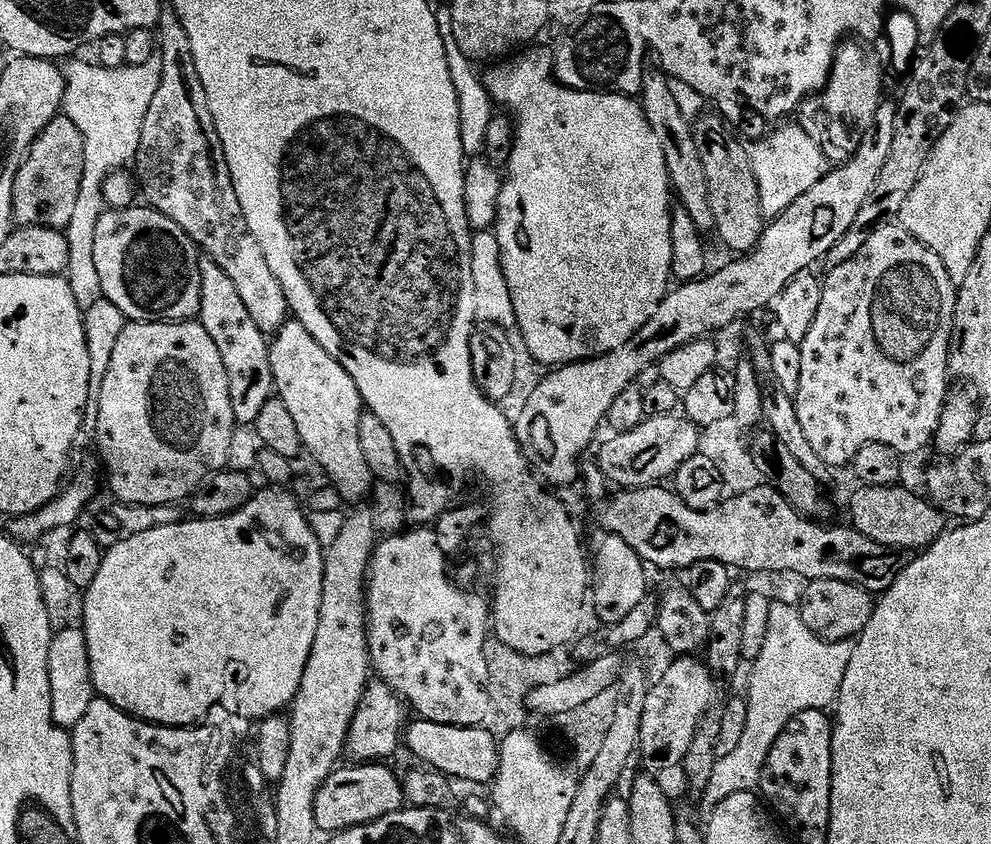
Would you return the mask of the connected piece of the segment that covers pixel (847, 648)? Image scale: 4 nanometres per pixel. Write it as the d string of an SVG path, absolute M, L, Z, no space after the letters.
M776 600L770 606L770 626L766 626L766 642L751 665L752 677L748 680L746 699L746 731L736 749L726 758L717 760L710 774L710 786L702 794L709 809L716 808L726 798L743 792L756 792L764 773L774 742L786 730L795 716L806 710L828 710L840 695L846 666L850 666L852 640L819 640L802 622L800 609L795 603Z

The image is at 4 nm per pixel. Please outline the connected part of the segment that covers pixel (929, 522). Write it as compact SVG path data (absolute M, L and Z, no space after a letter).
M904 486L861 487L859 491L853 494L852 505L848 508L852 515L851 527L882 546L893 550L923 550L929 548L946 531L945 517L923 495L915 496L914 493L907 492Z

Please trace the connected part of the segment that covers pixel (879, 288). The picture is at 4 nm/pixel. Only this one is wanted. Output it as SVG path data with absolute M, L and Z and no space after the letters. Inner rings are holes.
M896 222L882 226L877 232L870 234L870 242L866 242L866 246L862 246L862 250L858 250L858 254L854 254L850 262L842 262L842 266L831 269L827 274L829 276L823 277L822 280L822 302L818 302L818 318L814 318L810 334L806 334L806 338L799 344L802 350L802 374L798 394L794 397L799 425L802 426L811 449L832 470L837 470L843 464L844 467L851 465L858 450L862 450L862 446L867 444L890 446L900 453L901 457L908 458L935 441L944 406L950 399L948 351L952 337L957 285L953 284L950 276L946 274L946 266L942 266L938 256Z

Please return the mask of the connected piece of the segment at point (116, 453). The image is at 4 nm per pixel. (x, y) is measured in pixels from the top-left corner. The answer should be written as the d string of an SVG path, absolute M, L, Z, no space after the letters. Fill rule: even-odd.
M128 322L126 324L114 348L114 358L110 359L110 370L106 370L106 378L102 382L102 394L98 398L98 426L94 433L96 444L100 447L100 456L104 459L104 468L108 471L108 488L120 499L121 505L133 504L143 508L153 508L163 504L176 506L187 501L195 488L207 476L228 468L230 438L235 434L237 427L234 406L230 406L230 382L226 382L226 366L222 366L222 354L218 354L218 346L214 346L214 338L206 334L206 330L199 322L165 322L163 324Z

